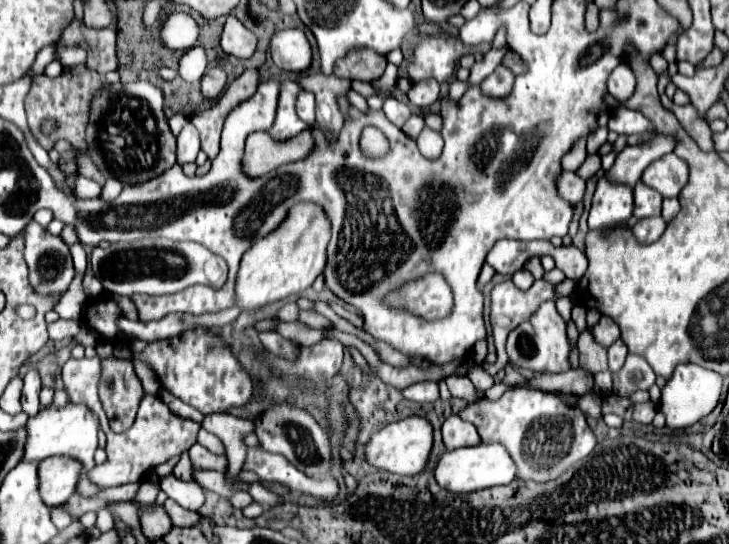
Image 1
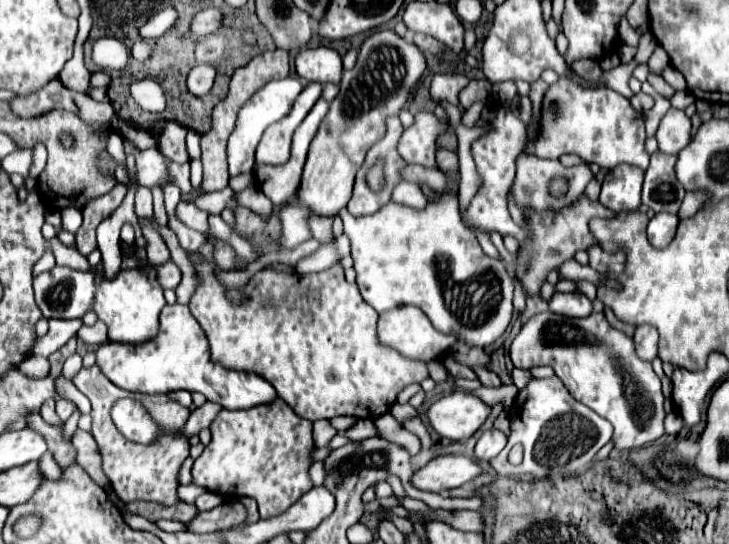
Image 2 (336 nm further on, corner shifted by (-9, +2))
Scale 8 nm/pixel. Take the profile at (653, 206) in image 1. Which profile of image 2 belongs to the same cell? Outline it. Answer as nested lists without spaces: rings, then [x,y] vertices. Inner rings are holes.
[[[659,151],[651,155],[651,163],[649,169],[645,171],[643,183],[643,205],[653,209],[655,213],[659,211],[677,213],[685,197],[685,189],[677,181],[673,171],[675,161],[677,161],[675,157],[661,155]]]

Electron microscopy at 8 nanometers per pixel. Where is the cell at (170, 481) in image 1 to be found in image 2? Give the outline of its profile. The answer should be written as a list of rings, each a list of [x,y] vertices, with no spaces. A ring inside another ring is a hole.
[[[205,491],[203,495],[199,495],[199,497],[195,499],[195,505],[197,505],[199,511],[211,511],[211,509],[217,507],[221,501],[223,501],[221,495],[213,495],[213,493]]]

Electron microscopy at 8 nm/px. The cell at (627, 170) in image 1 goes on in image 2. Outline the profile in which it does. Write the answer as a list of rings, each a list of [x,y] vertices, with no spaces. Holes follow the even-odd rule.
[[[669,109],[657,129],[659,151],[665,155],[677,155],[691,141],[691,121],[683,111]]]

